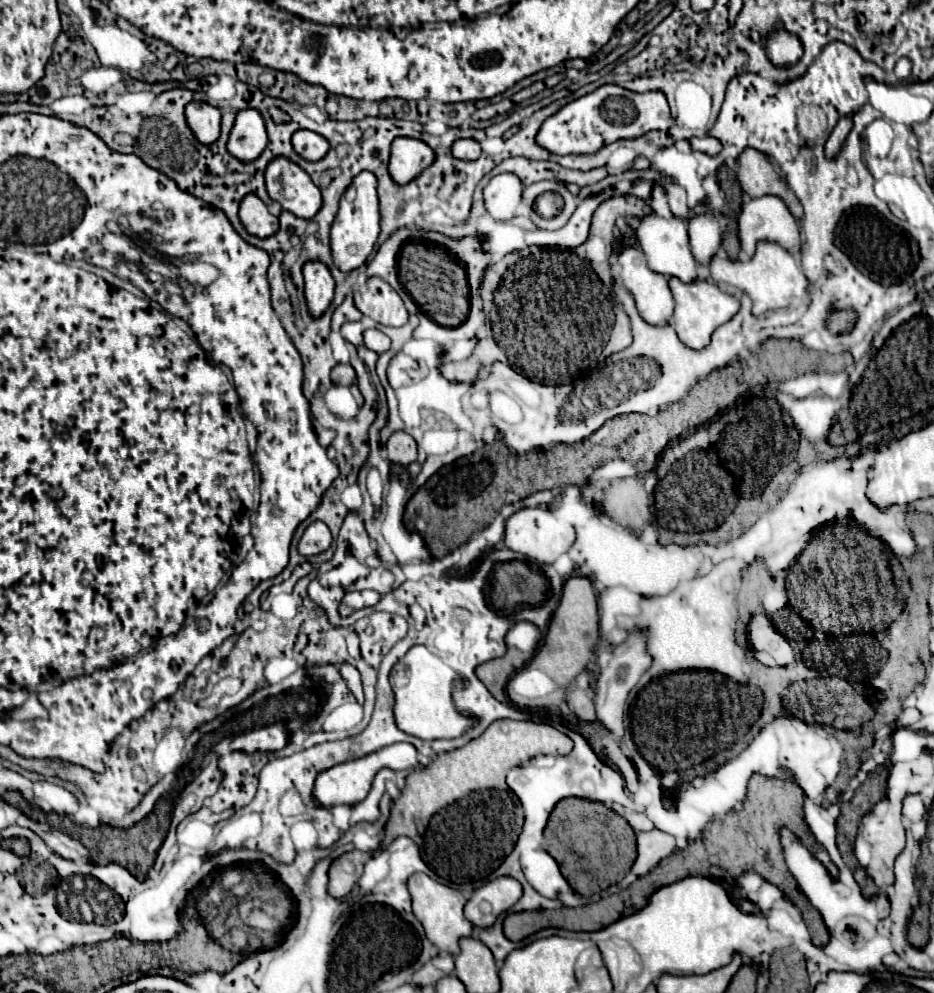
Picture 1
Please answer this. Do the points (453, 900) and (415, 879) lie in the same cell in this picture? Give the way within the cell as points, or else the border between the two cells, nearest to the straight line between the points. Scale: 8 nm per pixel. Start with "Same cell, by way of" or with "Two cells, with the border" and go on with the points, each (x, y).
Same cell, by way of (433, 891)

